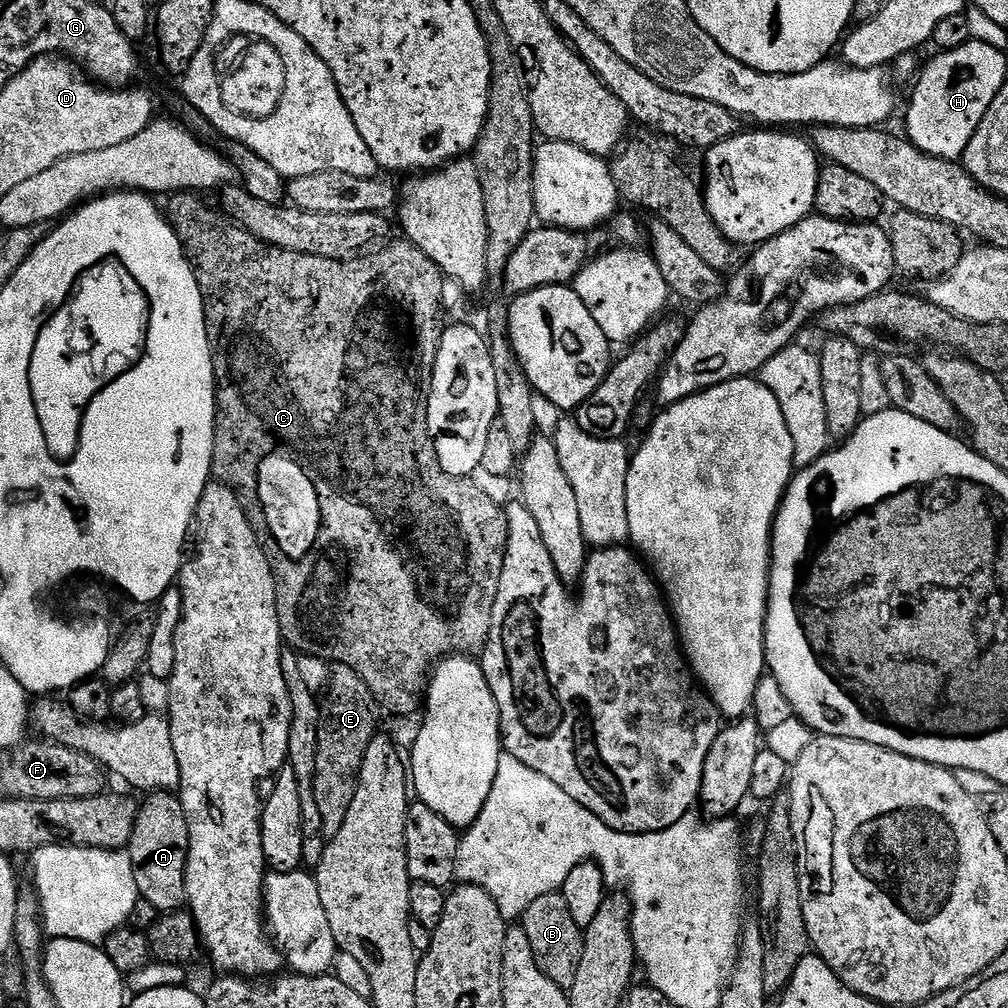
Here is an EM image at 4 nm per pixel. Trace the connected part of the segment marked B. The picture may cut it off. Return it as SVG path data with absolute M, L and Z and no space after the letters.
M563 891L542 894L542 898L534 898L522 917L522 927L526 938L530 938L530 950L534 950L534 958L550 978L565 990L574 986L574 977L578 974L578 966L582 962L582 946L584 945L584 934L574 922L570 914L570 906L566 906L566 898Z

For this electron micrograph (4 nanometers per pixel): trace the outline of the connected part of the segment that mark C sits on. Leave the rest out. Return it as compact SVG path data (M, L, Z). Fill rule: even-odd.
M191 190L169 195L167 197L168 208L166 207L166 215L173 230L176 231L177 238L180 239L180 244L184 248L186 258L196 275L196 281L200 287L202 302L204 303L204 317L206 318L208 341L212 347L212 365L214 366L214 374L216 375L216 429L214 430L212 470L220 470L219 474L224 474L226 472L226 466L250 466L248 468L248 474L250 474L250 470L252 470L252 474L256 474L254 516L258 512L258 522L250 522L250 526L255 530L258 542L264 547L266 558L272 564L272 570L276 574L276 605L278 606L278 622L280 623L280 635L283 643L287 647L295 648L297 653L314 655L327 662L331 662L333 665L341 664L350 670L354 670L354 674L358 674L358 678L362 678L362 682L366 682L366 686L372 691L372 696L376 700L377 705L383 711L385 708L390 715L412 716L416 711L417 715L426 700L425 692L430 679L430 673L441 660L450 656L471 657L473 654L483 653L484 645L487 644L488 635L490 634L492 611L494 610L494 602L498 598L498 586L502 578L504 555L506 554L506 546L508 545L508 520L504 516L504 508L501 505L495 504L484 491L478 490L478 486L471 478L446 474L446 470L442 470L442 466L438 462L438 454L434 450L432 435L428 429L428 391L432 389L434 362L438 358L438 346L440 345L440 339L446 327L446 321L444 321L446 319L446 313L444 303L442 302L442 286L446 277L440 271L440 267L434 262L430 262L430 258L426 258L426 254L422 254L422 250L418 250L418 246L414 246L407 238L399 238L400 240L394 241L393 244L385 243L383 247L376 250L381 250L381 252L373 251L371 254L364 254L359 258L350 260L331 260L330 258L318 258L310 254L294 254L290 250L282 250L281 248L275 248L266 242L262 242L254 234L240 227L239 224L230 222L229 217L225 216L219 207L211 208L204 199L205 197L203 195ZM286 536L294 536L298 540L304 540L306 546L308 546L308 550L304 554L288 560L286 552L280 548L282 544L278 542L278 540L284 540Z

